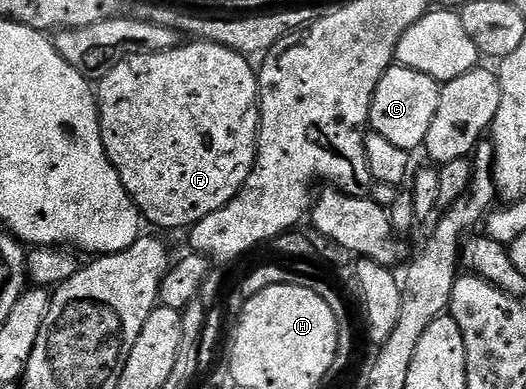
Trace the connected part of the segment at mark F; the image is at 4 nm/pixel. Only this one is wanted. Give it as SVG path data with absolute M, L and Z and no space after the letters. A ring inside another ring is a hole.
M192 40L181 43L175 49L161 51L157 55L133 55L127 57L113 71L102 77L97 85L97 104L99 106L99 122L101 123L101 139L107 152L107 158L113 163L117 175L121 175L121 183L125 191L139 208L140 214L147 217L155 225L163 229L183 229L196 225L205 215L213 215L229 199L239 194L239 189L255 166L255 146L259 144L259 78L256 66L250 65L244 54L233 51L229 47L219 45L216 41Z

